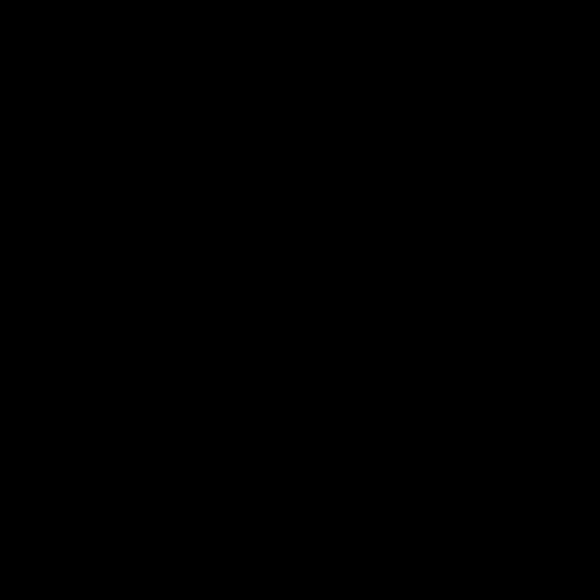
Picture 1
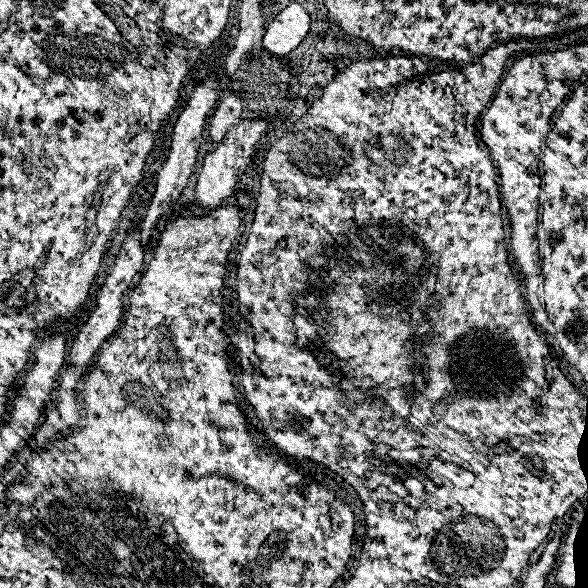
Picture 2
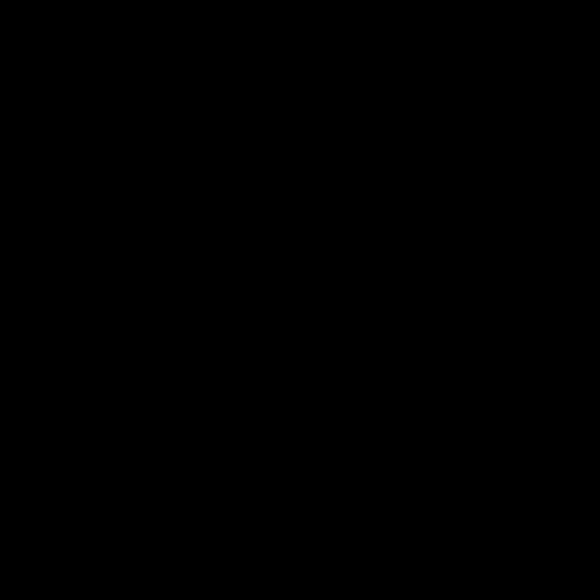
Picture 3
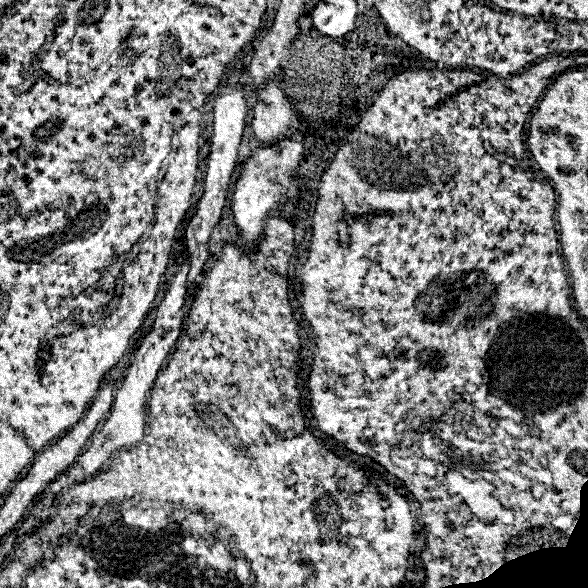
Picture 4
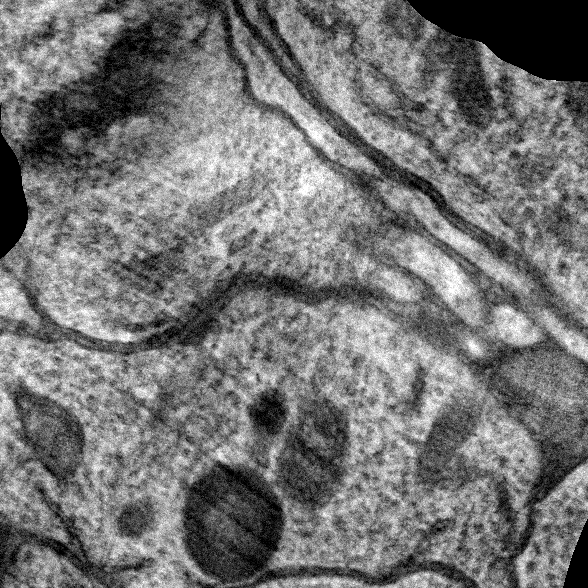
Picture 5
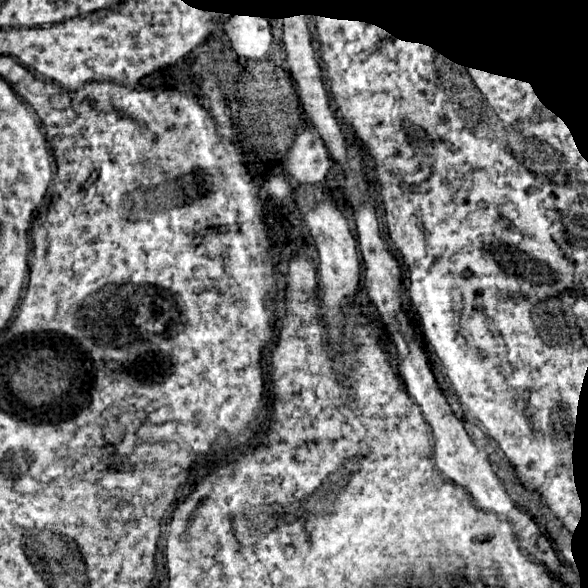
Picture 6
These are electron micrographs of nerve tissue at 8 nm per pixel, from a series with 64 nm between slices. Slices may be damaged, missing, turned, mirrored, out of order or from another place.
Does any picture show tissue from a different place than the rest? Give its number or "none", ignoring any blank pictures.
none

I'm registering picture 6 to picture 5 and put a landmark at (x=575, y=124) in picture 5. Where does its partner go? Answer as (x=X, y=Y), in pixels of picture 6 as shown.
(x=511, y=155)

